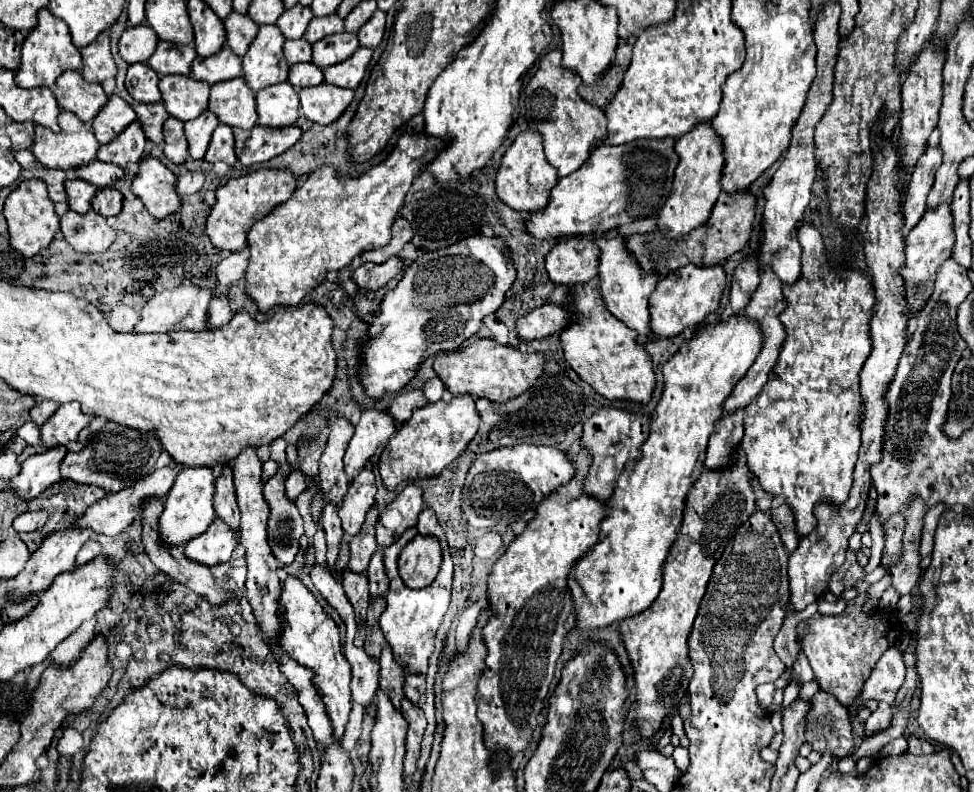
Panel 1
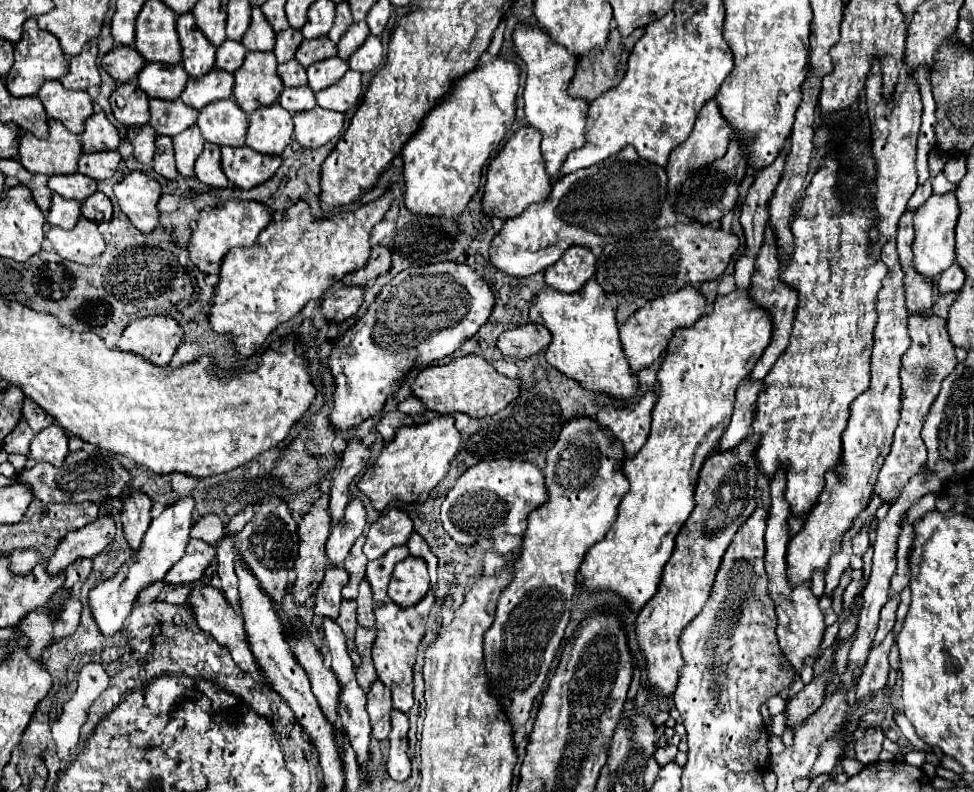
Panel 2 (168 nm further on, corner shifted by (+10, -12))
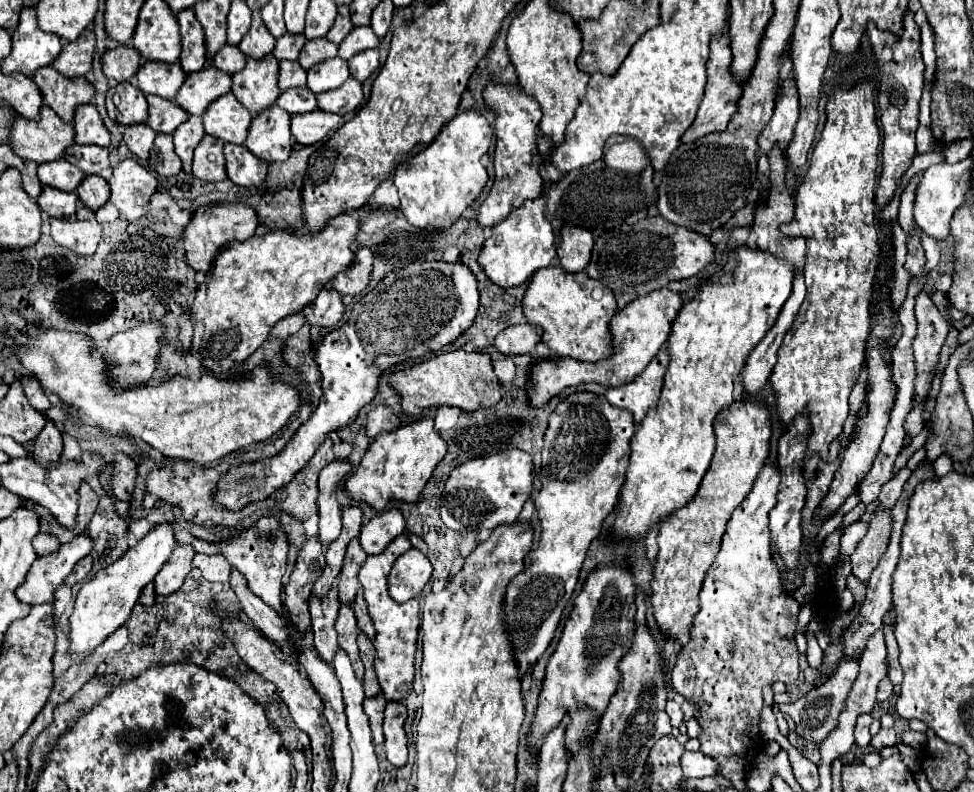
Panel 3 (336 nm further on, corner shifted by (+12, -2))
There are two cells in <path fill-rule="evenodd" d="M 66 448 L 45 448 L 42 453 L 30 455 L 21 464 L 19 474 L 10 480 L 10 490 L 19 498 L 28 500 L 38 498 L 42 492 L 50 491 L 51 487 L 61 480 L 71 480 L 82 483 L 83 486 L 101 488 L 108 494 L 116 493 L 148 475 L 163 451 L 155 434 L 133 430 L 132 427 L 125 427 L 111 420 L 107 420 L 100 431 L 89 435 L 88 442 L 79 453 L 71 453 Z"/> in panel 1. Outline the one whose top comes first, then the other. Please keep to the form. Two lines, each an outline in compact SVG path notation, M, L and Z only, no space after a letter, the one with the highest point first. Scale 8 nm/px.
M107 420L100 431L89 435L82 451L66 454L60 466L61 477L65 481L82 483L83 486L101 488L108 494L116 493L148 475L162 451L162 445L155 434L143 433Z
M45 448L42 453L30 455L21 464L19 474L10 480L10 490L24 500L38 498L42 492L50 491L55 483L63 480L60 466L69 453L66 448Z

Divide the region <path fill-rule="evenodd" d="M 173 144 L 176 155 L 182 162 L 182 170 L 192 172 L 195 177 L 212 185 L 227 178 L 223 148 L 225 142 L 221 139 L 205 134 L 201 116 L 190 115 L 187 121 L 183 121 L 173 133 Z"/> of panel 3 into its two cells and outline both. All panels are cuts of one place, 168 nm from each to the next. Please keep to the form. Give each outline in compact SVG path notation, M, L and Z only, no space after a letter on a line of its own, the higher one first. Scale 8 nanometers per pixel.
M190 115L173 133L173 144L176 155L182 162L182 170L186 173L192 171L193 151L204 137L205 129L201 116Z
M204 134L193 151L192 173L198 179L211 182L212 185L227 178L225 158L223 154L225 142Z

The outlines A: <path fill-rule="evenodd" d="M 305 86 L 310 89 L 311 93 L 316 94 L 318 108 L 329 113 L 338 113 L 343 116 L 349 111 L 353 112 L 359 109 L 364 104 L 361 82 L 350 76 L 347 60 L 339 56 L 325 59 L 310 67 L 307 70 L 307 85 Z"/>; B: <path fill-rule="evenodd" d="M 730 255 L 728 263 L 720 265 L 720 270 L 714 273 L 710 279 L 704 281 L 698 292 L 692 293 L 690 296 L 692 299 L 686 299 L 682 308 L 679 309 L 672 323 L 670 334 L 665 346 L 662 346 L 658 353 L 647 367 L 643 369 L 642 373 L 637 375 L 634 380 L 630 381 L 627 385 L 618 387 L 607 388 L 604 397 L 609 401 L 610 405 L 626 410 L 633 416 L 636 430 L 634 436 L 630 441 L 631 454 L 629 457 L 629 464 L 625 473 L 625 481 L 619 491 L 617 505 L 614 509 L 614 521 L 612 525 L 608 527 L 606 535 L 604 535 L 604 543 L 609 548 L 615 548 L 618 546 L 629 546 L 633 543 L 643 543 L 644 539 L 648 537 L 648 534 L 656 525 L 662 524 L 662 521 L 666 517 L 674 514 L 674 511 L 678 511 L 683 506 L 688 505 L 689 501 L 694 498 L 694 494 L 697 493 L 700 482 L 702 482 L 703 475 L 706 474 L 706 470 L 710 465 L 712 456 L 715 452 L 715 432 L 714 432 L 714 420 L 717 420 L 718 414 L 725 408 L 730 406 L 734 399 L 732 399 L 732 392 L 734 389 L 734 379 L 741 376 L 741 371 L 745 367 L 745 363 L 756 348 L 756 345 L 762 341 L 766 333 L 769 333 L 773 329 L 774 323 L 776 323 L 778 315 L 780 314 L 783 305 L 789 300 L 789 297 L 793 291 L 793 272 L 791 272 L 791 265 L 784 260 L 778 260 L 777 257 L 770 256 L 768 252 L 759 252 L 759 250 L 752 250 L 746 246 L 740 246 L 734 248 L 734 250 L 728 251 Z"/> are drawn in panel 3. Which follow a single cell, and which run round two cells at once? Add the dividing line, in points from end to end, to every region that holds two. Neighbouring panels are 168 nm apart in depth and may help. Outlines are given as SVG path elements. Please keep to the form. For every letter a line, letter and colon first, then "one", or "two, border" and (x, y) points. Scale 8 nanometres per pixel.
A: two, border (350, 76), (337, 87), (323, 90), (316, 94)
B: two, border (665, 345), (668, 362), (662, 377), (662, 386), (657, 403), (636, 427)

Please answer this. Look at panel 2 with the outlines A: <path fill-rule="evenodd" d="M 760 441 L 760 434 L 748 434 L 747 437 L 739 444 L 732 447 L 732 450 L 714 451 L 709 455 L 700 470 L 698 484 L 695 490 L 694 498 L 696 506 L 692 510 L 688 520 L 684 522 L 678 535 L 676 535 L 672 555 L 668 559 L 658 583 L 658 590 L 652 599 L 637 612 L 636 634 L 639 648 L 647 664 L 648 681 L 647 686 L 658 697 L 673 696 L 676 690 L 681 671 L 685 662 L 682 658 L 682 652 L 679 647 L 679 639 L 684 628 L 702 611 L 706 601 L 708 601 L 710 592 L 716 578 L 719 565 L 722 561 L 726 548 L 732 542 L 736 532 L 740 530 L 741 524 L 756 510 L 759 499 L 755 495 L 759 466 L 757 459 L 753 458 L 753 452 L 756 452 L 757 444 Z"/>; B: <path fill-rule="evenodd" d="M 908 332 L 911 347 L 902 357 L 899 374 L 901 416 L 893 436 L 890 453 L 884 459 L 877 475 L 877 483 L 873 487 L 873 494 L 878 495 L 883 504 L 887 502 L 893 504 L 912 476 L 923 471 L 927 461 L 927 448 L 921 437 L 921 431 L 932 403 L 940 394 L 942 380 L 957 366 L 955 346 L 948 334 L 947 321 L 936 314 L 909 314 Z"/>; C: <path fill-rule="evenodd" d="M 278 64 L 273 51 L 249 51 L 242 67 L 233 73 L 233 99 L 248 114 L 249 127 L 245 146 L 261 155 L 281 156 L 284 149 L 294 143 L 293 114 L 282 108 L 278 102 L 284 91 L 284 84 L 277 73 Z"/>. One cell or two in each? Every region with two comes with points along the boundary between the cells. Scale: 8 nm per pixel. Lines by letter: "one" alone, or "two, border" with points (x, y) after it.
A: one
B: one
C: two, border (277, 102), (253, 110), (248, 114)

